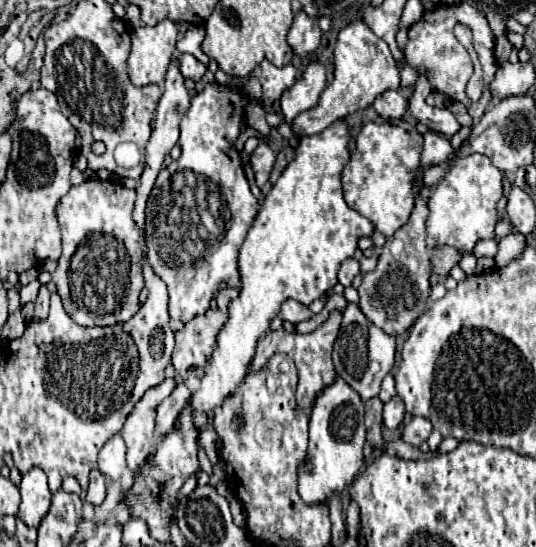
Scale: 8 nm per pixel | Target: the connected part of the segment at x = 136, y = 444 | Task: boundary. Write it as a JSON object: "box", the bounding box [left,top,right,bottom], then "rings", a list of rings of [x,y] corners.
{"box":[122,379,176,471],"rings":[[[164,379],[160,385],[148,389],[144,397],[136,403],[134,411],[128,415],[122,437],[126,441],[128,453],[126,461],[132,471],[138,471],[142,463],[146,463],[150,455],[150,447],[154,443],[154,421],[156,421],[156,407],[170,395],[170,391],[176,387],[176,379]]]}

